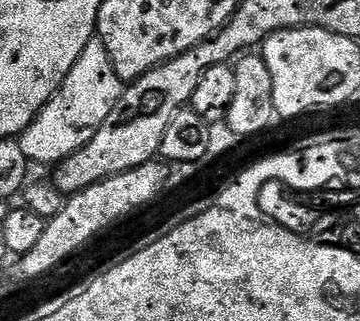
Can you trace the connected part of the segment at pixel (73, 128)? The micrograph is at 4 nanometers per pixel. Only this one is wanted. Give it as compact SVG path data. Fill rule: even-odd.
M96 37L87 41L87 49L79 53L79 61L75 61L71 73L67 73L63 85L59 85L59 89L53 94L51 101L47 101L44 109L37 114L35 121L31 121L31 125L27 125L27 129L21 132L19 142L23 149L23 157L27 157L30 164L37 166L38 163L41 167L52 168L67 157L71 157L71 153L79 153L79 149L83 149L83 145L87 145L93 140L95 133L99 133L107 117L111 117L111 109L115 109L115 105L121 100L122 90L121 78L119 73L115 73L115 65L111 65L111 57L103 41Z

